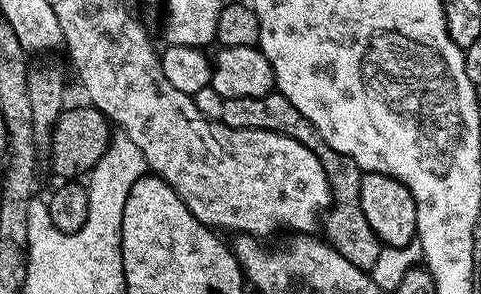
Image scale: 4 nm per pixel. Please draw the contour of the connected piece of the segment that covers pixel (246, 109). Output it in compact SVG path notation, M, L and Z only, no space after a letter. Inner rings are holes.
M274 92L267 96L251 96L250 98L227 98L220 105L219 121L227 124L230 128L270 130L286 134L299 140L299 144L311 148L315 152L315 156L319 156L319 160L327 172L327 180L333 193L333 201L323 218L323 230L325 226L326 234L324 237L329 245L336 248L347 260L351 260L351 264L355 264L366 272L372 271L372 266L381 258L383 243L375 236L371 224L367 224L367 216L363 216L363 204L361 203L363 171L355 164L355 160L335 152L335 148L328 146L319 136L317 129L307 120L307 116L303 116L303 112L299 112L299 108L295 108L295 104L291 104L291 100L284 98L280 92Z

